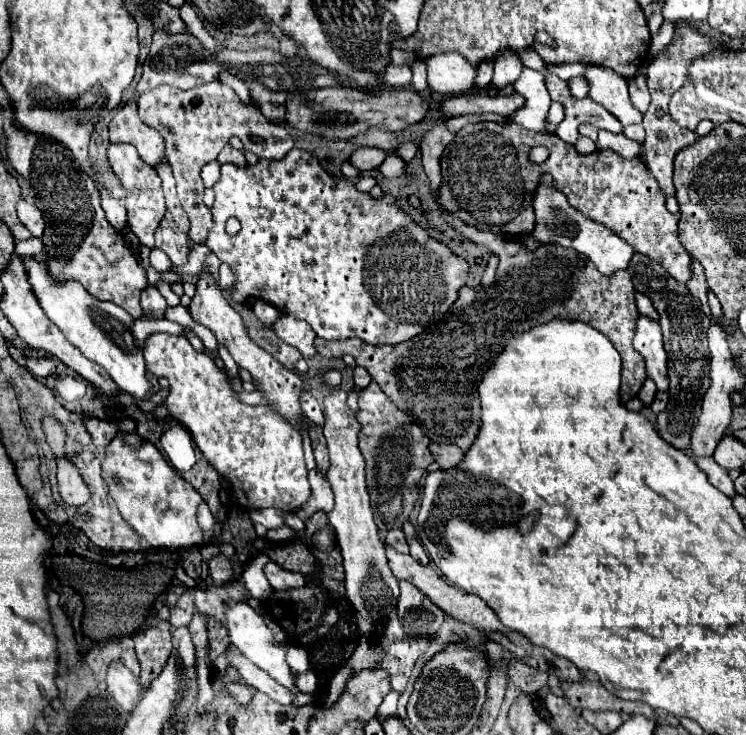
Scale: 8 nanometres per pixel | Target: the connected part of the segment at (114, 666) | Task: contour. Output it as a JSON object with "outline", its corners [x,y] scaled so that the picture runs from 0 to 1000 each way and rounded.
{"outline":[[[161,899],[145,905],[142,932],[145,932],[145,943],[150,946],[150,951],[166,967],[177,967],[182,962],[182,956],[190,951],[190,937],[185,932],[185,921]]]}

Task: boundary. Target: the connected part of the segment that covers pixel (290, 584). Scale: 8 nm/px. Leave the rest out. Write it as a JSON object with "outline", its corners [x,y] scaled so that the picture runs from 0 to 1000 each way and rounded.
{"outline":[[[359,766],[354,771],[354,780],[362,790],[362,796],[370,801],[370,804],[386,804],[386,801],[394,801],[394,799],[408,799],[410,790],[402,780],[391,780],[391,777],[381,777],[375,769],[370,766]]]}

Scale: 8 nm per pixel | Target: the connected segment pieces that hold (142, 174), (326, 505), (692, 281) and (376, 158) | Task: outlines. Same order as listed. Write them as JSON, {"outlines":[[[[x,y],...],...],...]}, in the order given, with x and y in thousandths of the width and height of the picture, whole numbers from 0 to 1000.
{"outlines":[[[[147,197],[145,200],[145,216],[147,216],[147,224],[153,230],[153,235],[158,238],[158,244],[164,246],[166,257],[169,257],[169,276],[174,282],[170,284],[170,303],[177,312],[177,317],[188,325],[190,333],[196,336],[208,336],[206,317],[223,290],[223,282],[220,282],[220,263],[217,263],[217,254],[214,254],[214,241],[209,235],[206,227],[201,227],[198,222],[193,222],[185,211],[185,205],[177,200],[177,197]]],[[[424,638],[414,641],[413,653],[418,668],[417,676],[397,695],[397,701],[405,709],[410,709],[424,695],[441,698],[448,690],[448,672],[440,653]]],[[[928,352],[928,377],[920,382],[920,390],[922,396],[928,396],[938,410],[941,410],[941,418],[944,418],[944,426],[952,429],[952,418],[949,418],[949,407],[946,407],[946,396],[949,396],[949,388],[946,388],[946,380],[944,380],[944,371],[938,366],[938,361],[933,358],[933,352]]],[[[480,200],[475,203],[475,208],[466,214],[466,219],[480,230],[480,233],[501,233],[512,224],[512,219],[517,216],[517,208],[509,203],[491,203],[491,200]]]]}

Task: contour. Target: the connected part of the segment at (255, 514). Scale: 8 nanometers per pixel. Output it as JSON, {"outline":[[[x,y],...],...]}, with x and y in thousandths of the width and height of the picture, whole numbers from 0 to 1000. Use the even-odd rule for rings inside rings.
{"outline":[[[349,693],[349,695],[335,695],[335,706],[340,712],[349,712],[354,714],[357,720],[373,720],[381,714],[378,709],[381,698],[378,695],[370,695],[370,693]]]}

